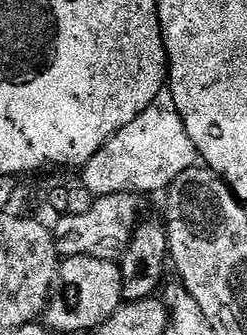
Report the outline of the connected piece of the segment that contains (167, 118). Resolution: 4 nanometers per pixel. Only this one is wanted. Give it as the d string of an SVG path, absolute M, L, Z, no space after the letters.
M165 88L153 100L153 104L149 104L149 108L145 108L145 112L141 112L137 120L133 120L133 124L125 124L125 128L121 128L91 159L83 163L81 184L96 196L105 194L146 196L155 194L158 190L159 193L166 191L167 187L173 184L173 180L181 176L181 172L196 165L196 162L197 151L193 140L189 140L189 132L185 132L185 120L181 120L181 112L177 112L177 104L170 89Z

